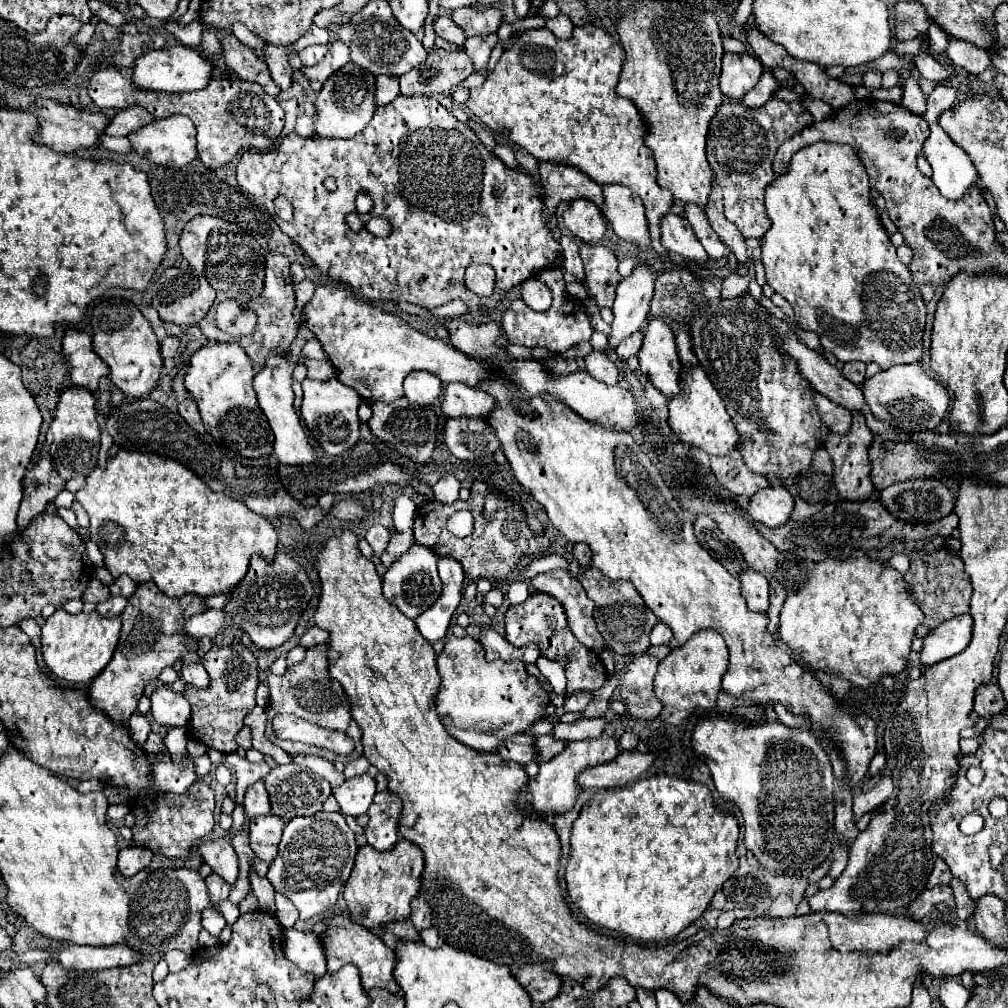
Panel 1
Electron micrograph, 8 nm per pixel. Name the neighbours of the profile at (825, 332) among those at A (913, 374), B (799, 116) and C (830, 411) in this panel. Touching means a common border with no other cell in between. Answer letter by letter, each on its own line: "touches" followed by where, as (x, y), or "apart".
A: touches (900, 364)
B: touches (765, 209)
C: apart

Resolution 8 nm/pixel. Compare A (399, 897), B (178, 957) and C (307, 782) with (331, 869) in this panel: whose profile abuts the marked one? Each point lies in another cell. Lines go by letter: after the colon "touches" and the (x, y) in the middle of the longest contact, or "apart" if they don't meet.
A: touches (352, 869)
B: apart
C: touches (304, 815)

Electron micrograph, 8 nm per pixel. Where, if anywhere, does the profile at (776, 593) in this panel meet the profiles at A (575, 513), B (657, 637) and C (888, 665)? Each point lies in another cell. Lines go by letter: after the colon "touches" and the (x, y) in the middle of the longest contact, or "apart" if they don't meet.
A: touches (769, 629)
B: apart
C: touches (778, 617)

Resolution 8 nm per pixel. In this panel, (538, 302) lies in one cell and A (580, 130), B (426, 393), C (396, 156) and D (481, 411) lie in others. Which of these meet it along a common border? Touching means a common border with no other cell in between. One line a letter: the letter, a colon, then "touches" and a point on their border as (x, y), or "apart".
A: apart
B: apart
C: touches (527, 279)
D: apart

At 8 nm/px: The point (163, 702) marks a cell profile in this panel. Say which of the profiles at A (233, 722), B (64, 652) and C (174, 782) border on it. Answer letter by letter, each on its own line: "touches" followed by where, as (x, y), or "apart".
A: touches (190, 708)
B: apart
C: touches (179, 727)

